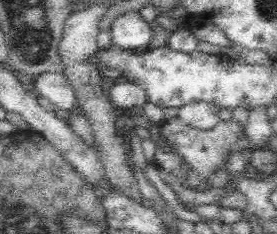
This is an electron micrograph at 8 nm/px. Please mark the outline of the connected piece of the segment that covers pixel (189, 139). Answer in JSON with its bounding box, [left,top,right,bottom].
[159,118,245,182]

